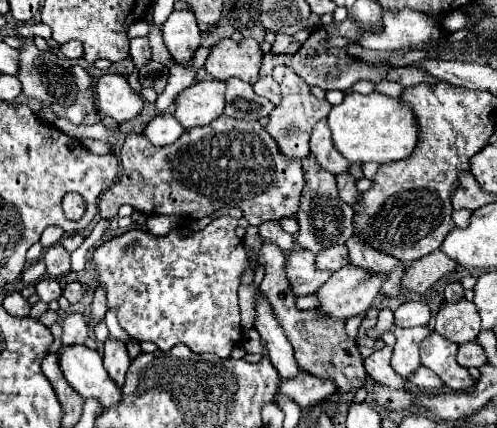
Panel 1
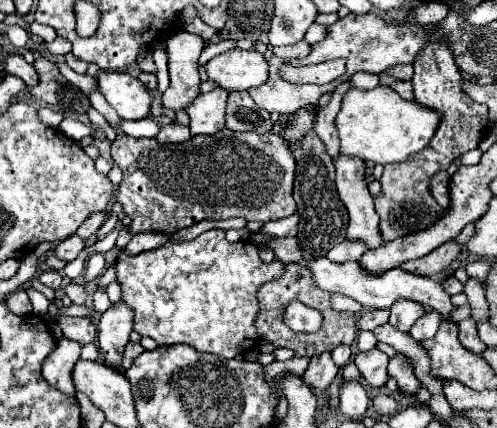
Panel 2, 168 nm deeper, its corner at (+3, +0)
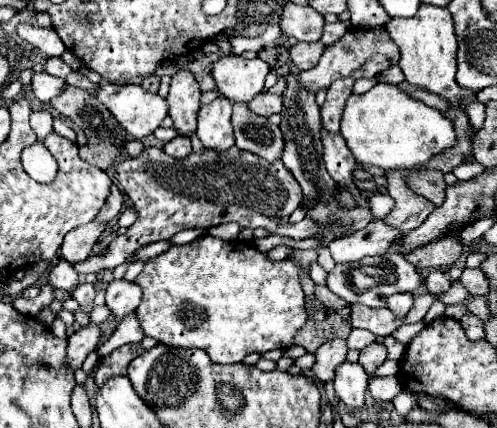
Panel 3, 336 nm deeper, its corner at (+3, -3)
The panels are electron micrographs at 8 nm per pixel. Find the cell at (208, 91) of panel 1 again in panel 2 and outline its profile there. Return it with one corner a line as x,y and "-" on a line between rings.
214,87
208,93
200,93
186,109
190,117
192,135
214,135
224,129
224,111
226,111
228,91

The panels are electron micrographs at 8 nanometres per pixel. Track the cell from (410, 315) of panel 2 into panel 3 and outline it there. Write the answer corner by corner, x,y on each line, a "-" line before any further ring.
408,292
392,294
392,296
388,296
386,302
388,302
388,308
394,312
396,318
404,318
408,314
408,310
412,308
412,304
414,304
414,296
408,294

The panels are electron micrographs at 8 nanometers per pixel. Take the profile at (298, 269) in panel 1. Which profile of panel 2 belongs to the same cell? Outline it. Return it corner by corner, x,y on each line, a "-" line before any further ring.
326,257
320,259
310,259
306,263
306,267
312,273
312,279
316,281
316,285
328,293
342,293
348,295
352,299
356,299
358,303
362,303
364,307
372,307
372,309
388,309
390,305
394,305
398,299
408,299
408,301
416,301
422,303
426,307
432,307
442,321
450,321
450,313
456,309
450,295
442,289
440,283
432,281
430,277
418,277
412,273
406,273
402,269
390,269
386,275
368,275
360,269
360,265
356,261
348,261
348,263
332,263

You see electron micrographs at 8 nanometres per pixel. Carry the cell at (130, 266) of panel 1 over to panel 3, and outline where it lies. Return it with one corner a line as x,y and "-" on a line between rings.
208,234
184,246
172,246
168,252
148,260
134,282
144,292
136,314
146,336
166,346
200,348
218,364
238,364
252,352
286,350
294,346
296,332
308,320
300,266
294,260
270,260
268,252
260,252
250,244
224,242

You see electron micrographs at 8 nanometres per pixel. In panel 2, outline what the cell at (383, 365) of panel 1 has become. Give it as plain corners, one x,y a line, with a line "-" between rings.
370,349
366,353
358,353
354,363
360,369
360,373
368,385
384,387
388,381
388,371
386,371
388,359
390,357
386,353
382,353
380,349

